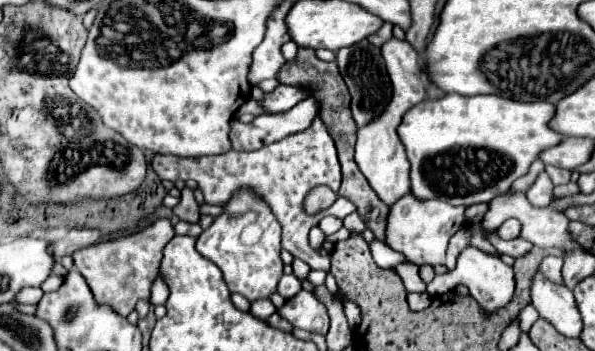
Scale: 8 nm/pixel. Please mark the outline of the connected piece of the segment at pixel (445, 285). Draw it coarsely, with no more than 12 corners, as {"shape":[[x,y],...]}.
{"shape":[[467,246],[457,268],[427,284],[431,296],[465,284],[485,312],[513,300],[515,272]]}

